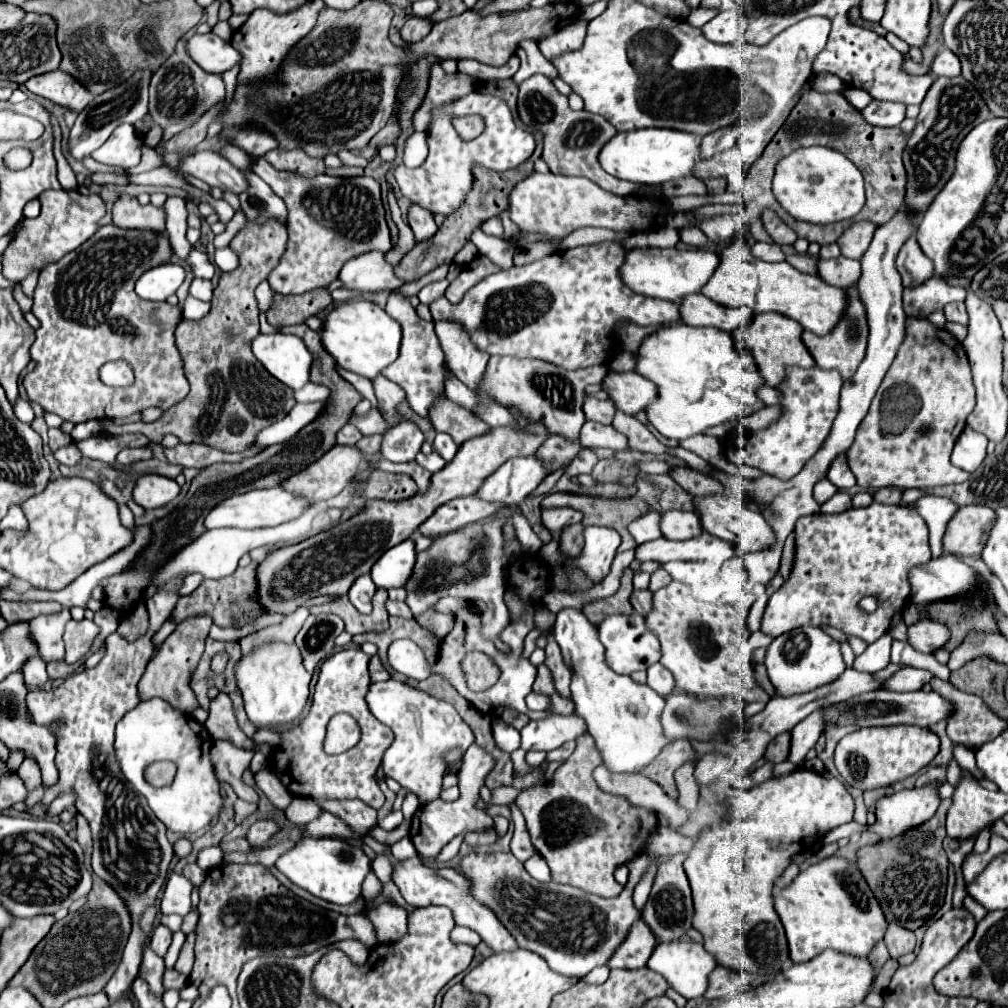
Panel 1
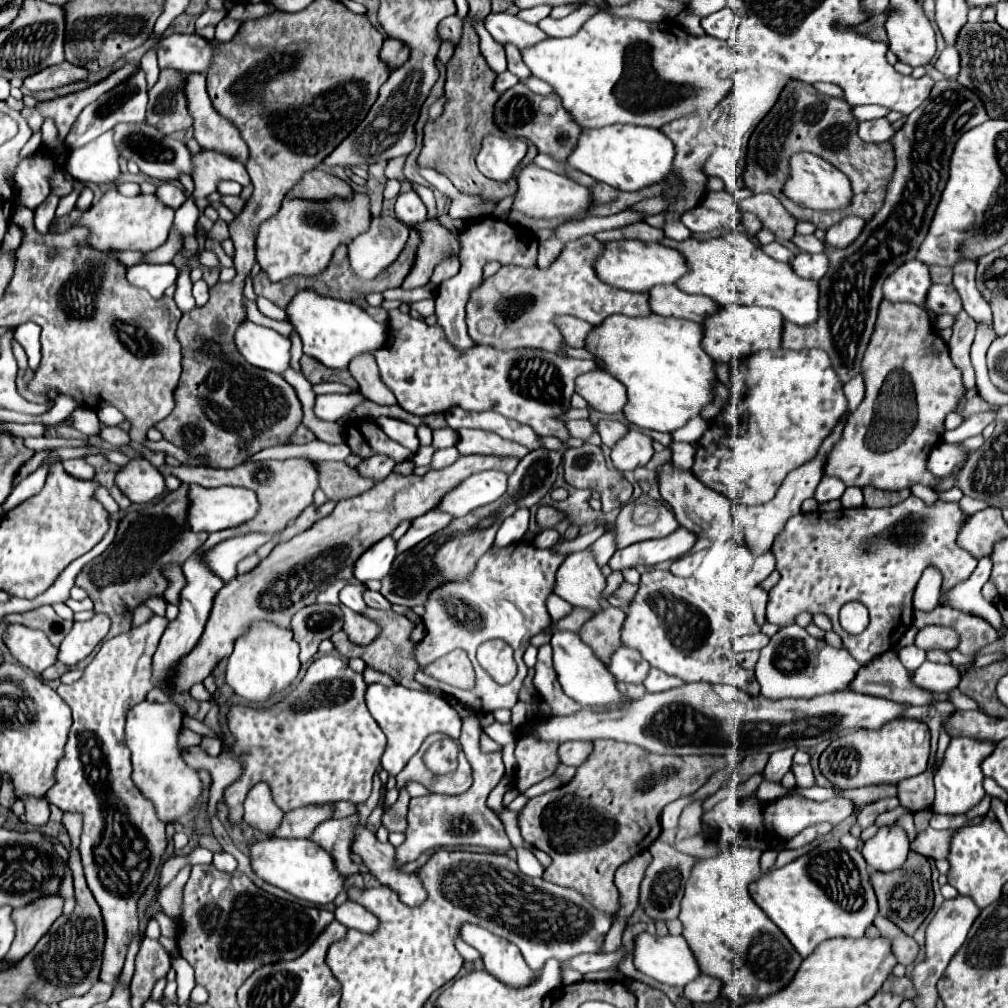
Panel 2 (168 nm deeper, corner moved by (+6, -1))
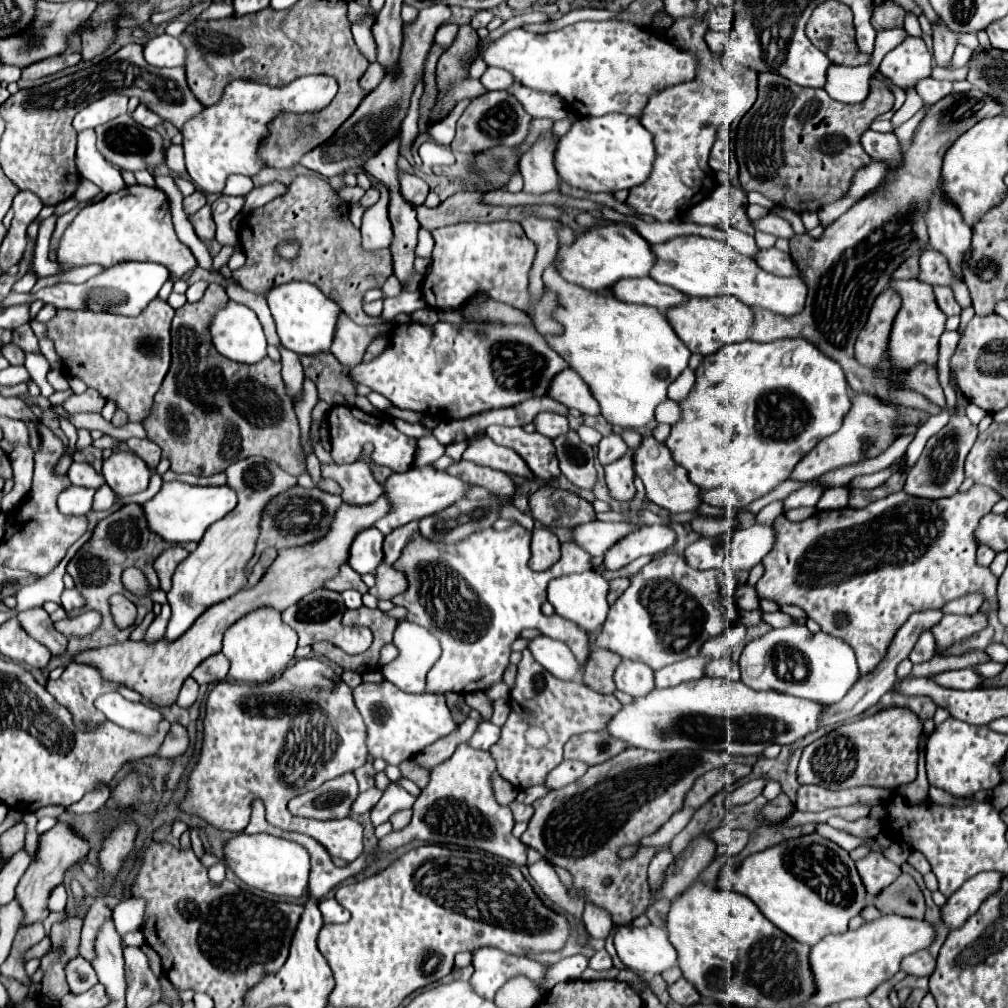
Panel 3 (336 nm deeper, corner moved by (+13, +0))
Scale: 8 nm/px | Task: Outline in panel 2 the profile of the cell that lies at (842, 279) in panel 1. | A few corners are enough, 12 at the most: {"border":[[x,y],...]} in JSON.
{"border":[[801,253],[789,263],[805,279],[819,281],[829,269],[827,255]]}

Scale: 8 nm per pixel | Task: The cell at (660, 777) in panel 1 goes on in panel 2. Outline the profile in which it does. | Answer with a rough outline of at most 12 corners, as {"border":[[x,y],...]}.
{"border":[[597,739],[567,785],[529,799],[545,881],[615,915],[617,867],[723,757]]}

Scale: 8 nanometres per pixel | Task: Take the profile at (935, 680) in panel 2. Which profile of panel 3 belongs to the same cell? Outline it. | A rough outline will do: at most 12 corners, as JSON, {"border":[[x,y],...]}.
{"border":[[972,668],[942,672],[932,680],[944,688],[976,690],[984,678]]}

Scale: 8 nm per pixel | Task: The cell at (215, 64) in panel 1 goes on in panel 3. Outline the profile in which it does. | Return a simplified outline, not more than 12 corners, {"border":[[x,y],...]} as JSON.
{"border":[[168,34],[144,44],[144,58],[156,68],[182,66],[186,50]]}

